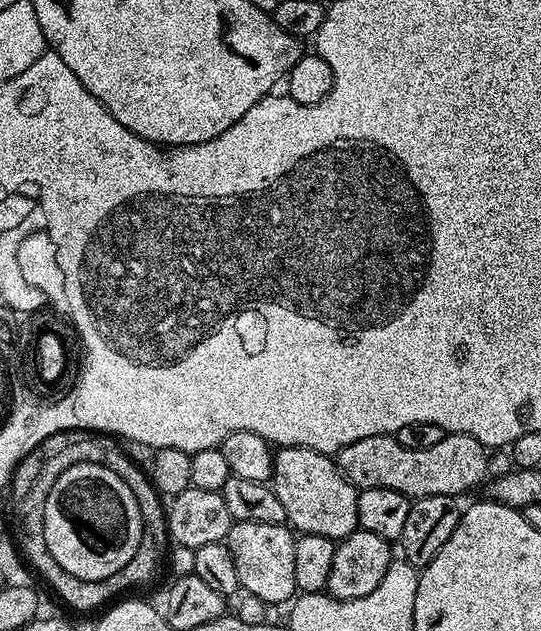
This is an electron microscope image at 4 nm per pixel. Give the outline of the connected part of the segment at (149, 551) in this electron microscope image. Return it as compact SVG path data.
M118 454L112 460L111 466L113 472L127 485L127 489L131 489L141 514L139 549L135 549L135 557L131 557L131 561L127 561L127 565L123 565L123 569L119 569L119 573L111 573L111 577L100 579L94 583L83 583L79 577L71 577L71 573L67 573L67 569L63 569L63 565L59 565L59 561L55 561L55 557L51 557L51 553L41 555L41 547L29 547L29 555L33 555L33 562L29 567L34 572L38 571L53 586L54 593L73 611L98 610L97 612L100 612L102 609L108 608L114 601L136 592L133 591L136 587L147 586L160 573L161 563L163 567L167 559L165 543L170 542L169 521L163 496L153 486L150 476L137 464L132 463L126 455Z

